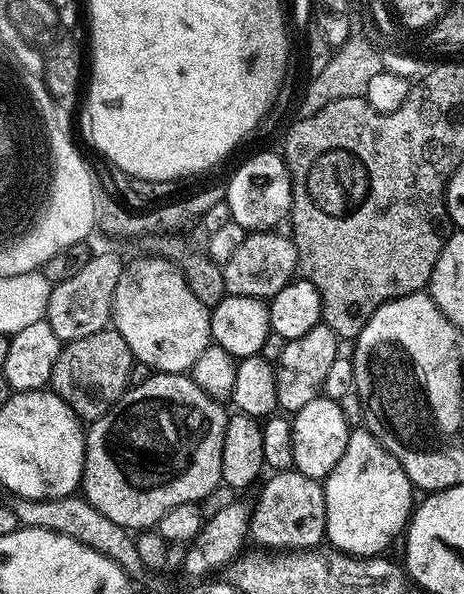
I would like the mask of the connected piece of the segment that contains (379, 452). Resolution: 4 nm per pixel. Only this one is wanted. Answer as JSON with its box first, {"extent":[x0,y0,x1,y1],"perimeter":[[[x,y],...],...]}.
{"extent":[322,429,414,556],"perimeter":[[[367,429],[349,430],[346,453],[342,453],[322,486],[324,534],[336,551],[346,555],[383,556],[392,538],[407,526],[414,510],[414,488],[408,474]]]}

